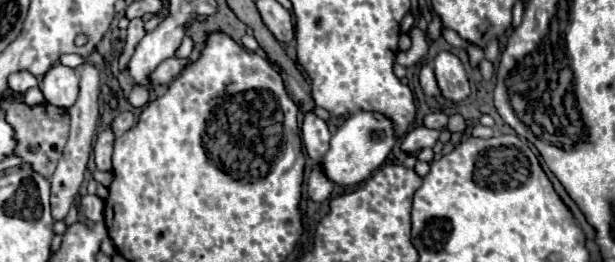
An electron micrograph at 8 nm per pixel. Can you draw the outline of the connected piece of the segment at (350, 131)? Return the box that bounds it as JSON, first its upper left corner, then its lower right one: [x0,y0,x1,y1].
[320,114,394,188]

